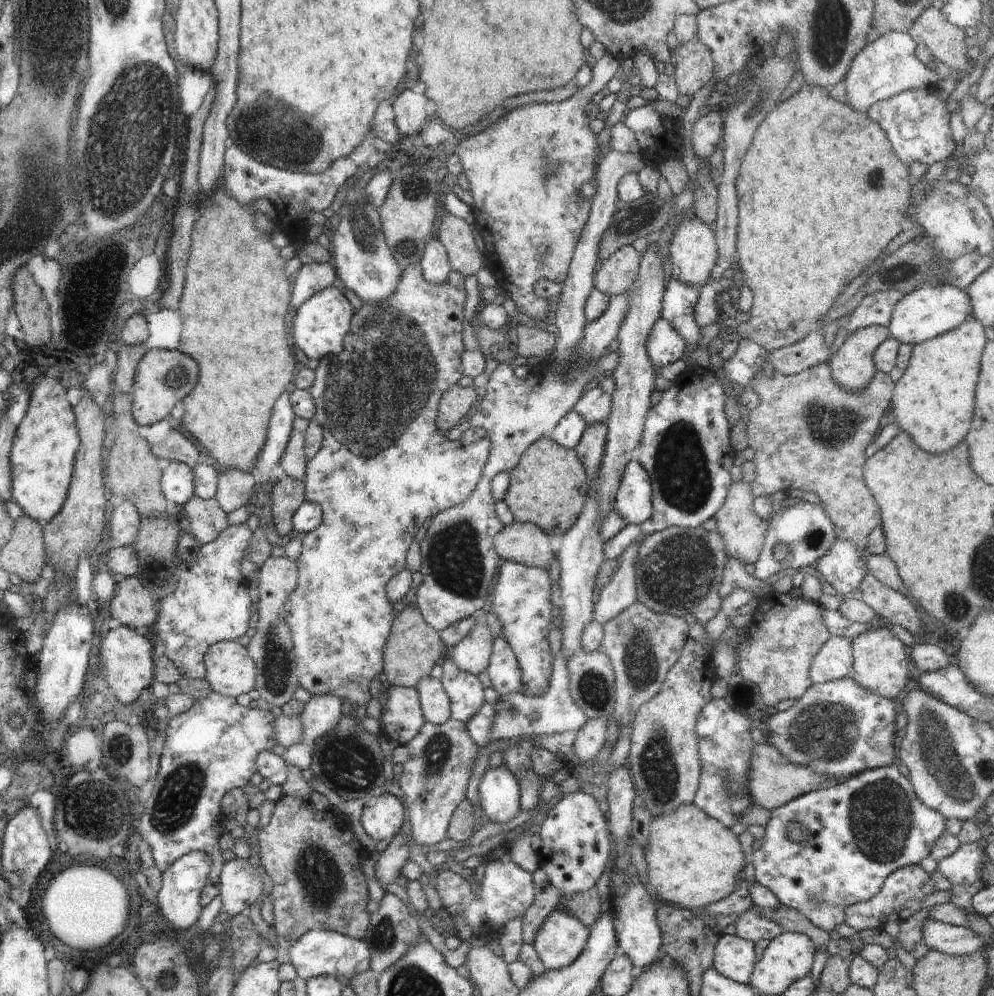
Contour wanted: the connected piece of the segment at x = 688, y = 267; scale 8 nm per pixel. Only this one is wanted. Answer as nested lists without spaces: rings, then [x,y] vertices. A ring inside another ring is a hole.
[[[696,216],[686,219],[675,228],[669,245],[673,264],[671,276],[698,288],[704,286],[718,260],[719,248],[713,226],[706,224]]]

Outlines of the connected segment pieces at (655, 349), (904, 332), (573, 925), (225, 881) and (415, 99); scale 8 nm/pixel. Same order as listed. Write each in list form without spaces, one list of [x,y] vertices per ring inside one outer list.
[[[660,317],[647,340],[647,353],[657,372],[666,365],[685,359],[688,351],[685,338],[668,322]]]
[[[950,284],[922,286],[904,295],[894,305],[891,321],[887,327],[890,336],[896,340],[915,345],[958,328],[972,314],[972,303],[964,290]]]
[[[554,909],[536,931],[534,950],[548,969],[560,970],[570,966],[584,950],[590,928],[574,915]]]
[[[246,859],[225,862],[217,881],[223,910],[231,917],[247,913],[249,906],[262,896],[259,872]]]
[[[404,89],[394,99],[394,118],[398,130],[406,136],[419,133],[426,124],[430,114],[435,114],[434,103],[428,102],[424,93],[416,93],[412,89]]]

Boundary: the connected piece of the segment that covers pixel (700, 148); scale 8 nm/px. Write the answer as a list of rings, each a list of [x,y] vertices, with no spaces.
[[[710,111],[700,116],[693,125],[692,148],[701,161],[707,161],[717,147],[722,145],[722,114],[722,111]]]

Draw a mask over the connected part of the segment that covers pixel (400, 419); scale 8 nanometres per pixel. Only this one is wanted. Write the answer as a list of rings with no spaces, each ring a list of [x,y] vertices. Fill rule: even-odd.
[[[420,264],[410,265],[403,269],[395,293],[378,304],[362,304],[362,308],[353,314],[350,330],[345,334],[343,348],[339,353],[323,356],[315,369],[315,381],[309,391],[314,396],[316,414],[313,420],[323,430],[323,445],[320,450],[307,461],[307,471],[304,476],[305,500],[321,506],[323,512],[322,524],[305,534],[302,541],[302,552],[295,559],[299,570],[297,587],[286,601],[284,612],[281,615],[293,638],[293,658],[297,666],[296,676],[298,684],[304,687],[311,696],[330,693],[344,702],[347,699],[352,703],[354,714],[359,715],[371,699],[369,686],[372,678],[378,678],[383,672],[384,645],[391,631],[392,621],[398,611],[398,605],[392,604],[386,596],[387,582],[396,576],[406,566],[406,553],[414,540],[418,529],[436,513],[452,508],[464,502],[478,484],[484,465],[491,453],[492,443],[484,427],[472,427],[460,432],[460,437],[446,438],[436,426],[439,400],[442,393],[456,386],[462,378],[461,356],[465,351],[462,343],[462,322],[464,322],[464,301],[466,291],[458,288],[446,280],[442,284],[430,284],[423,277]]]

